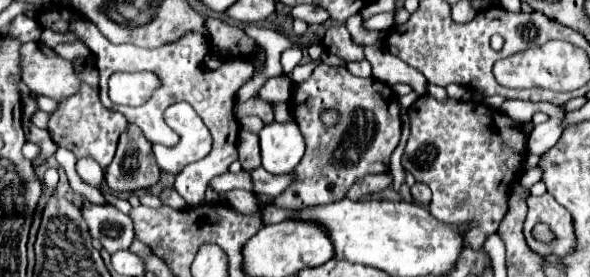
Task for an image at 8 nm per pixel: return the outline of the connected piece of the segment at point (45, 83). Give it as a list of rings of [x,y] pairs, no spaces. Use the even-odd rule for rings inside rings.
[[[27,42],[21,46],[19,50],[19,60],[21,60],[21,80],[29,86],[31,92],[35,94],[43,94],[43,96],[49,96],[53,100],[61,100],[61,98],[67,98],[71,94],[77,92],[79,88],[79,82],[87,82],[89,86],[97,88],[97,80],[99,80],[99,74],[97,74],[97,68],[95,64],[87,64],[87,70],[83,74],[75,74],[73,72],[73,66],[69,60],[63,60],[61,56],[57,56],[51,48],[47,48],[45,44],[35,44],[35,42]]]

